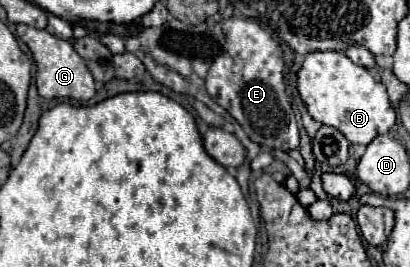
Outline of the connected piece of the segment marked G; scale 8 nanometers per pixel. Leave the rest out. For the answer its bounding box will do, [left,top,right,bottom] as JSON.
[16,24,96,102]

